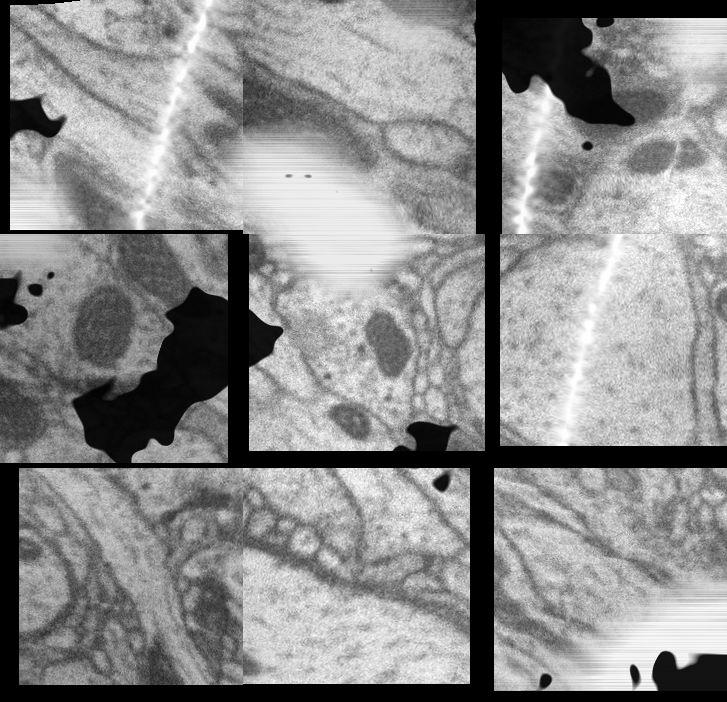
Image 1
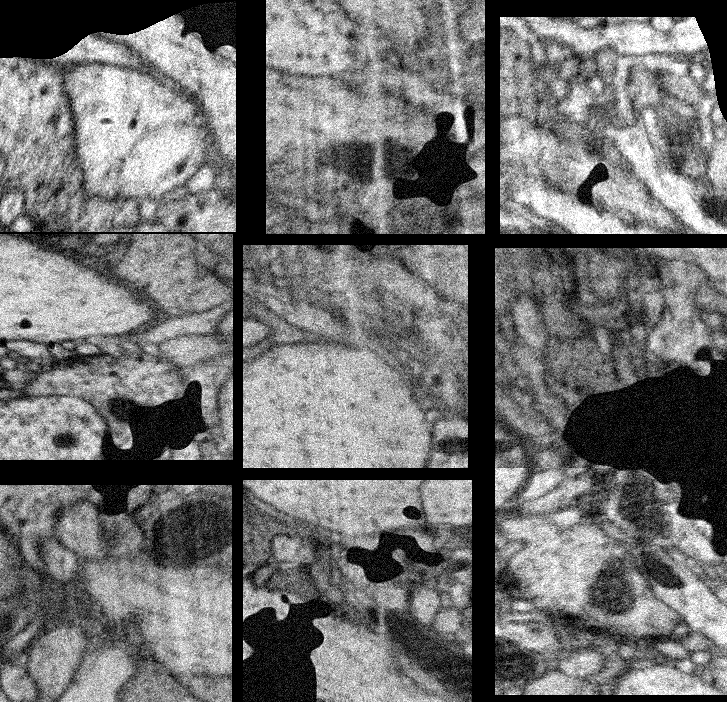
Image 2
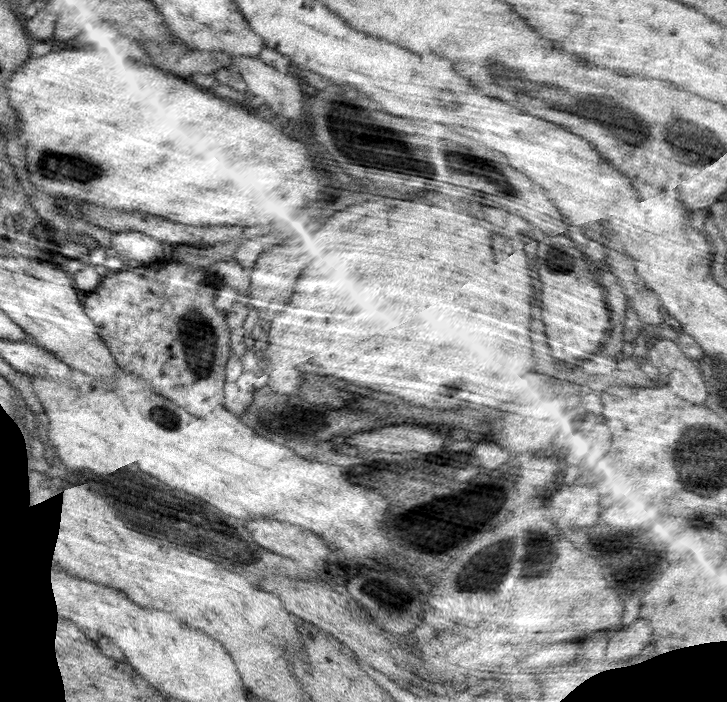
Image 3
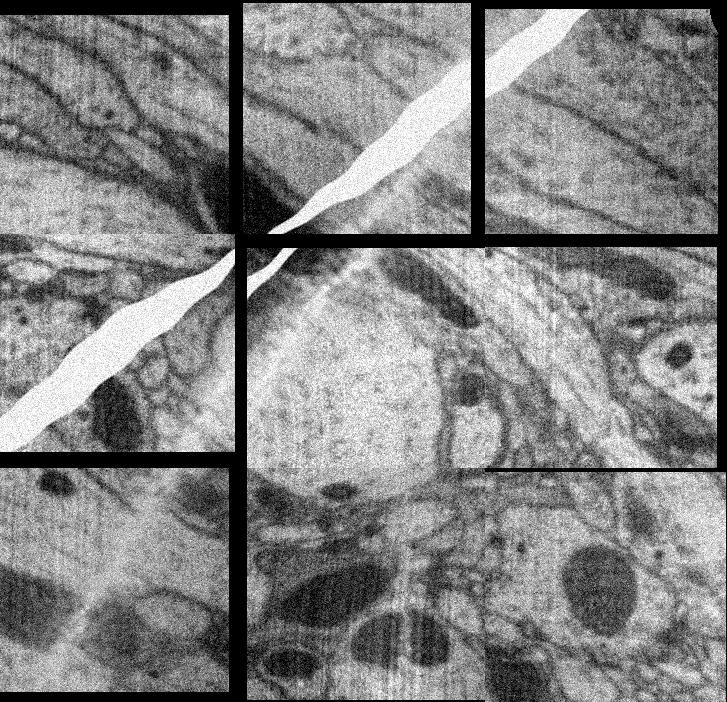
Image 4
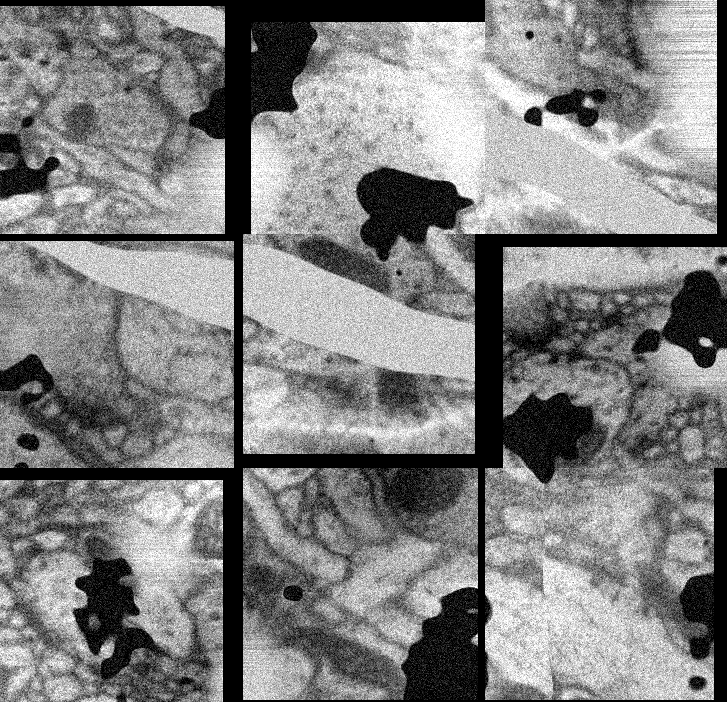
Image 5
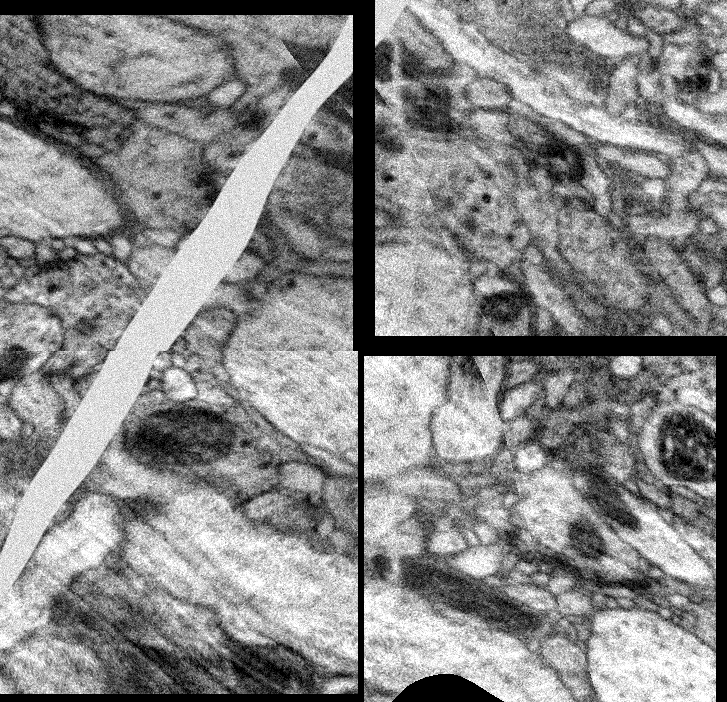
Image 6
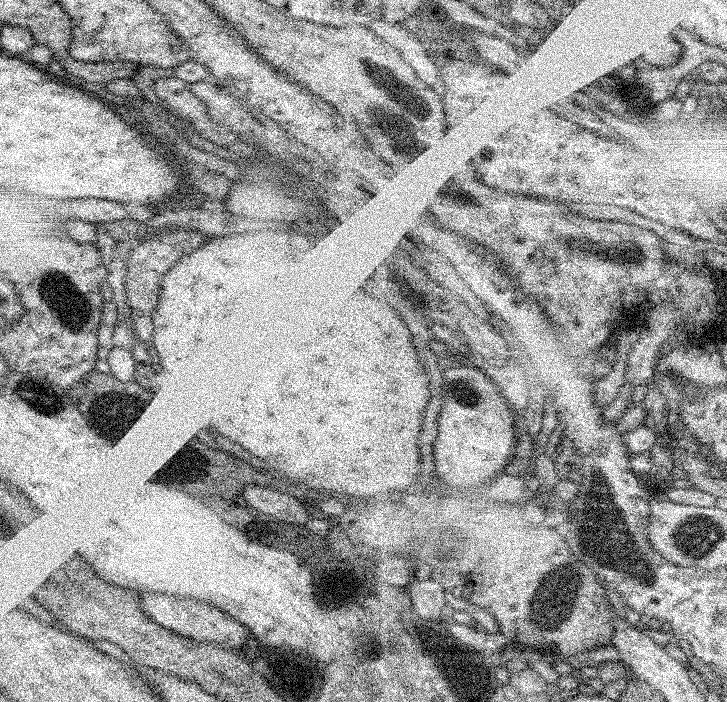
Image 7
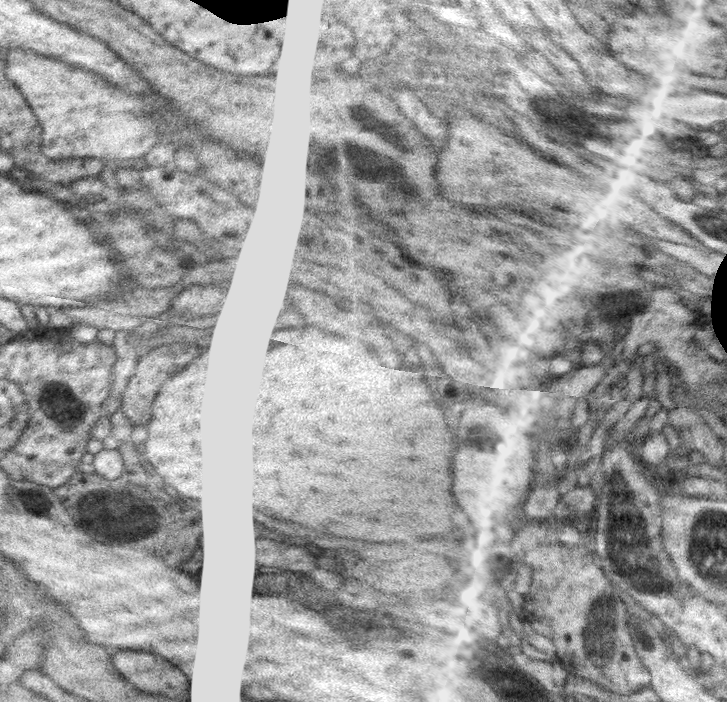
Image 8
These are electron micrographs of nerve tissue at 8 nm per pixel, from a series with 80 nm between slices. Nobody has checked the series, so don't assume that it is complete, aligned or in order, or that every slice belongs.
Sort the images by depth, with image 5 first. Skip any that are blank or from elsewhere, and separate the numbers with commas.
5, 6, 2, 8, 7, 1, 3, 4

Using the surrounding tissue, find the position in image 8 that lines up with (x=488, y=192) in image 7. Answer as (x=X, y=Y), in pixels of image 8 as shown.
(x=464, y=205)

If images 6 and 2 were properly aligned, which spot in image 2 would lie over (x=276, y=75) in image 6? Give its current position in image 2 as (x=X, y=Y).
(x=281, y=145)

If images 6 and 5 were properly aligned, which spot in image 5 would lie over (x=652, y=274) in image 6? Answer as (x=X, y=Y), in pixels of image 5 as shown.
(x=168, y=111)

